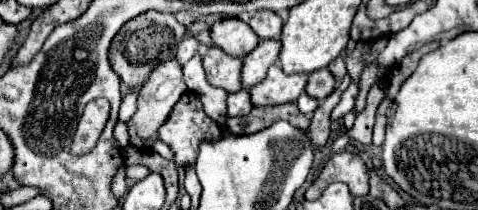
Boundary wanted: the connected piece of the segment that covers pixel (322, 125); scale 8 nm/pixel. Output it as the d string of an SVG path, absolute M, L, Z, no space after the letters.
M345 76L345 78L341 80L341 84L333 90L333 94L331 94L325 102L321 102L319 108L315 110L313 120L311 120L311 126L309 126L309 130L307 130L307 136L309 136L309 140L311 140L313 146L325 146L325 142L327 142L327 138L329 138L329 132L331 132L331 130L329 130L329 126L331 126L331 110L339 104L339 96L341 96L341 92L343 92L349 84L351 84L351 78Z

